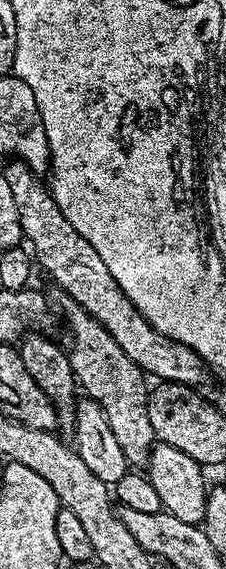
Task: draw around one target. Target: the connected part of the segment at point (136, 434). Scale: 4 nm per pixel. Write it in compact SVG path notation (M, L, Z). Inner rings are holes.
M52 286L49 303L59 310L61 318L67 322L67 331L71 334L69 354L75 374L75 382L81 388L82 394L92 399L105 413L105 421L109 421L109 429L113 429L113 437L117 445L125 453L128 464L135 469L146 468L151 449L157 440L149 421L148 376L127 356L125 349L113 341L109 329L101 325L88 311L81 309L69 293L65 293L57 286Z

